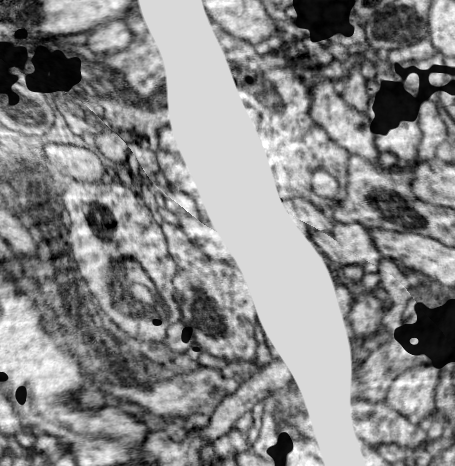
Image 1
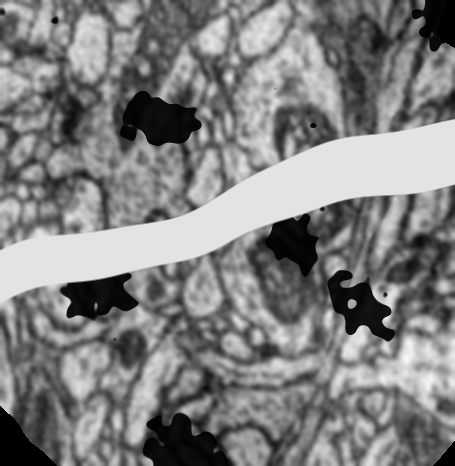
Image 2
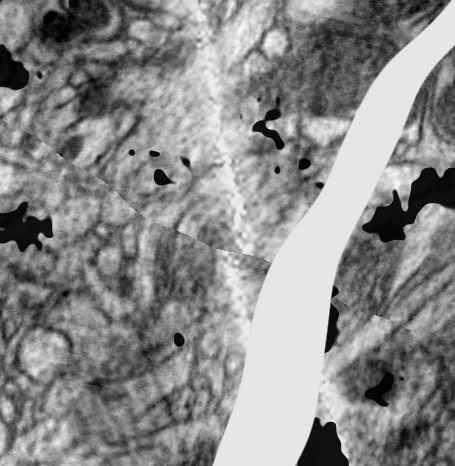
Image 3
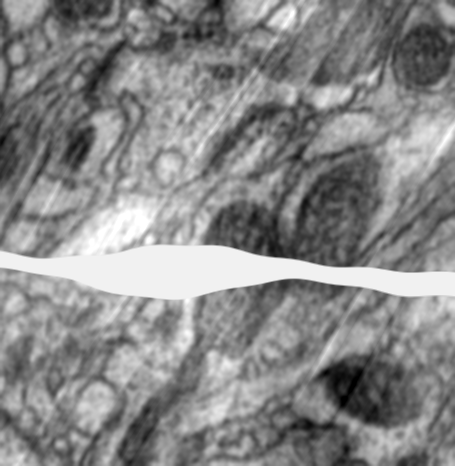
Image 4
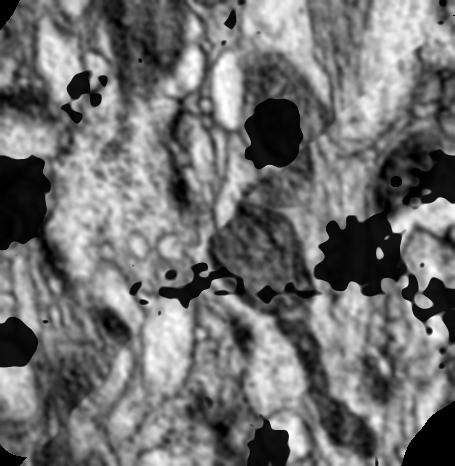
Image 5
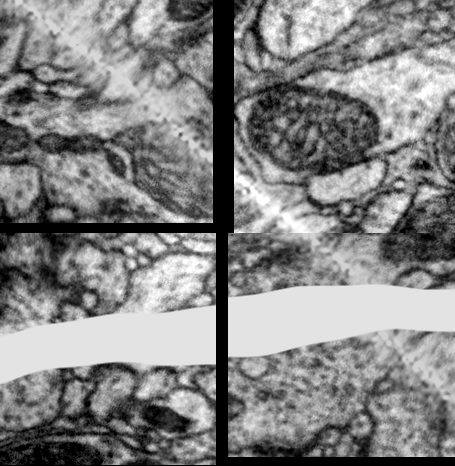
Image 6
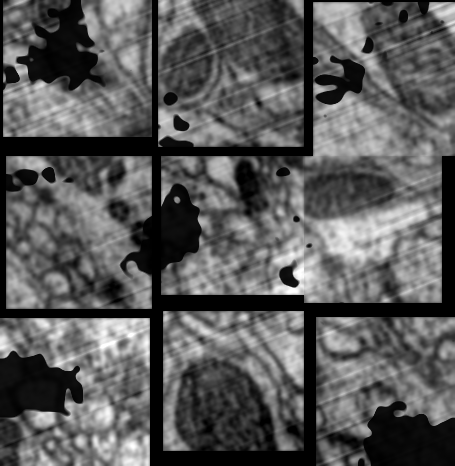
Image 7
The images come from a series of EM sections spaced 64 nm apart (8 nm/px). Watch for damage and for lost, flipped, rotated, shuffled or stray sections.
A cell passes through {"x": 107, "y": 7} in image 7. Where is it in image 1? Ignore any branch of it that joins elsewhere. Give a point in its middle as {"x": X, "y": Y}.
{"x": 454, "y": 33}

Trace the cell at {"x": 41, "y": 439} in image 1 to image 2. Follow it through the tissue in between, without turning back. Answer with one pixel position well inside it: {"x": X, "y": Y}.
{"x": 444, "y": 286}

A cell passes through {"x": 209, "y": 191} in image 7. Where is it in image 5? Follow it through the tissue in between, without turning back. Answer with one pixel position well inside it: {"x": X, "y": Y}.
{"x": 118, "y": 379}

